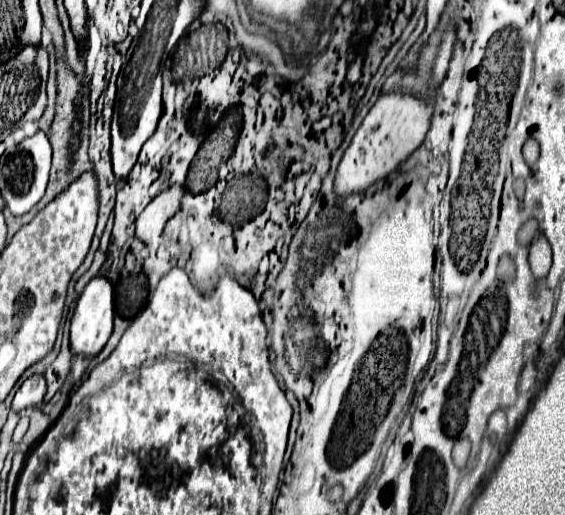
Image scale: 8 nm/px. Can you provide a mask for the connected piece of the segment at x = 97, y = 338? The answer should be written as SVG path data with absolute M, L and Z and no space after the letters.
M97 274L85 286L83 294L79 296L75 314L71 318L71 350L75 354L85 354L85 356L99 354L101 348L105 346L105 342L111 336L113 318L115 318L115 290L113 290L113 282L107 276Z

